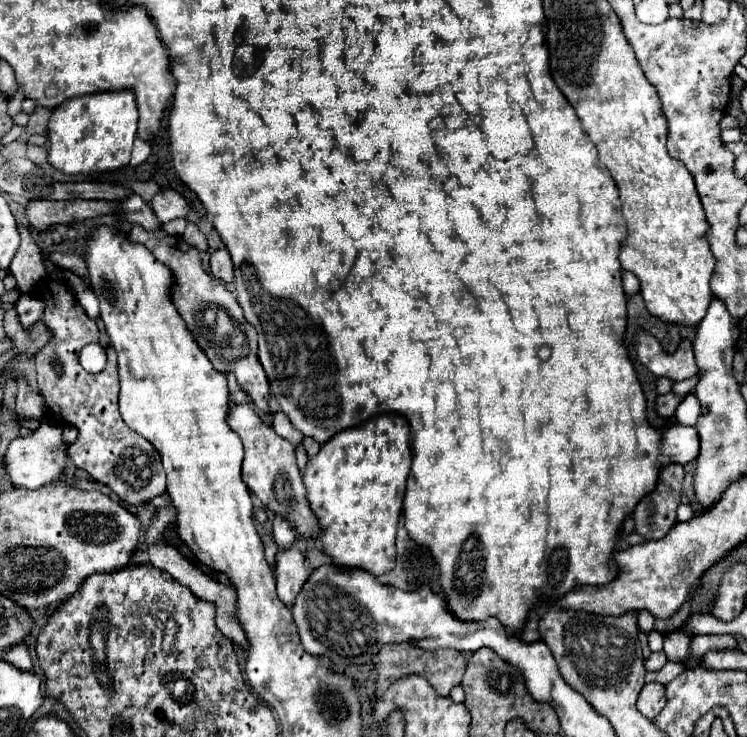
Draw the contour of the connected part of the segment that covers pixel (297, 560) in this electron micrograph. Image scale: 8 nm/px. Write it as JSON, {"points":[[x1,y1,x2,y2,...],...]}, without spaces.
{"points":[[297,548,279,550,277,566,275,566,275,578,277,578,279,600,287,608,293,608,293,600,301,592,305,580,309,578,307,568,305,568,305,556]]}

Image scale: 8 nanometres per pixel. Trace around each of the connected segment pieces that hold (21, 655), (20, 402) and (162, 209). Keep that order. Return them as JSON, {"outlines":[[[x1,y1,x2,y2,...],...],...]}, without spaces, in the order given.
{"outlines":[[[23,642,17,644,17,648,11,648,11,650,5,654,5,660,11,662,13,666,17,666,19,670,31,670,31,668,33,668,29,650,27,650,27,646,25,646]],[[17,378,19,392,17,392,17,414,25,420,39,420,43,422,47,418,45,400,39,394,33,394,33,390,27,386,25,378]],[[173,188,157,192,151,204,161,224,167,224,169,220,175,220,175,218,185,218,189,214,187,200]]]}

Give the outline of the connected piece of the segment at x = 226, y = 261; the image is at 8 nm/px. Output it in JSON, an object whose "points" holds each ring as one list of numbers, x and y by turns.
{"points":[[227,250,211,252,211,274,221,282,233,282,233,262]]}

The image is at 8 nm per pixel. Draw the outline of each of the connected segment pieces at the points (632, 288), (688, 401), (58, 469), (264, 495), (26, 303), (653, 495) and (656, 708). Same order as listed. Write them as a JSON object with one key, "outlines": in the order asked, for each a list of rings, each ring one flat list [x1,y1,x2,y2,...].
{"outlines":[[[623,270,623,290,625,290,625,294,635,294,635,292,639,292,639,280,629,272,625,272]],[[689,392,689,394,685,394,685,396,681,398,681,402,679,402,677,410,675,410,675,418,677,418,679,424,695,426,697,418,699,418,699,412,701,412,701,406,699,406,695,394]],[[43,422,27,438,15,438,5,452,9,478,19,488,41,488,45,484,57,482,65,474,67,460,69,460,69,444,63,440,63,426,57,422]],[[235,406,229,410,229,426,239,434,245,458,243,458,243,482,247,488,275,514,287,520,291,526,297,528,297,532,307,540,317,540,321,528,319,522,305,498,305,486,301,480,301,472,295,464,295,446,287,442,285,438,277,436,271,426,267,426,251,406]],[[27,292,27,294,21,294,21,298,17,300,17,314,19,314,19,320,23,326,31,326,33,322,39,322,41,316,43,316,43,306,45,302,35,296,35,292]],[[667,464,661,468,657,486,645,494,635,510,635,532,645,540,661,540,677,520,677,506,681,504,681,486,685,470,679,464]],[[647,682,639,692,637,710,647,718,655,718,663,706,665,706,665,686,659,682]]]}

